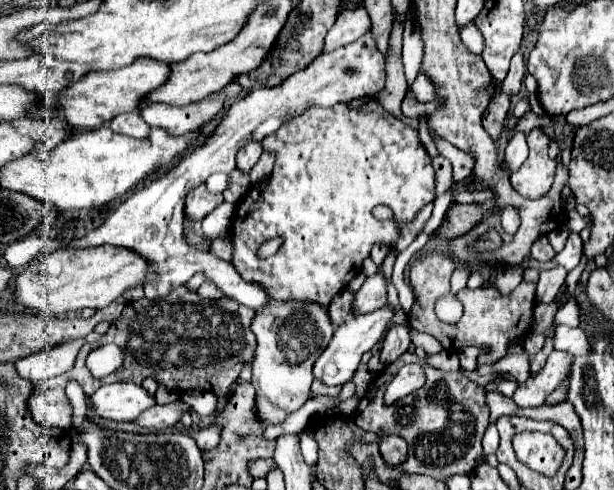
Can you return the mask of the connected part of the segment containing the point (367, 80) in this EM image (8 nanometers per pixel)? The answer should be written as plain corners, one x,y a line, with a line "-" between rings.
368,31
364,33
364,37
346,47
334,49
332,53
322,53
306,69
296,71
280,85
252,89
252,93
246,99
230,105
226,117
202,147
182,157
182,161
174,169
170,169
144,189
136,191
102,223
102,227
94,229
82,239
76,239
72,245
90,247
110,243
116,247
128,247
146,257
149,268
144,294
148,299
166,297
174,289
185,285
196,273
202,273
208,281
216,283
216,287
226,297
232,297
234,301
252,307
256,311
264,309
272,301
272,297
268,297
268,291
260,283
246,281
232,263
222,261
210,251
202,251
186,243
182,231
184,197
192,189
202,185
210,175
234,171
236,169
234,159
240,147
248,145
250,141
260,141
268,137
284,121
288,121
288,117
302,113
304,109
308,109
308,105
330,107
340,101
352,101
364,95
376,95
384,89
384,83
386,83
384,53
376,47
376,41

